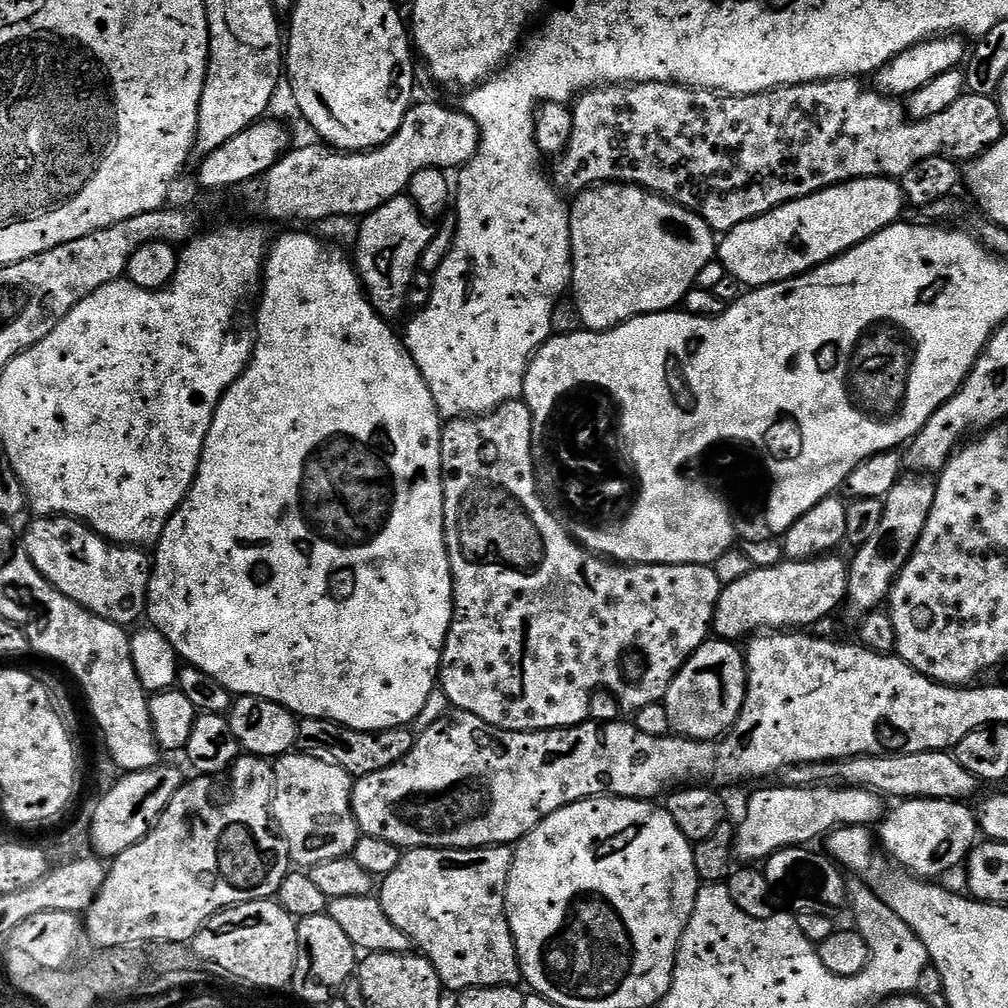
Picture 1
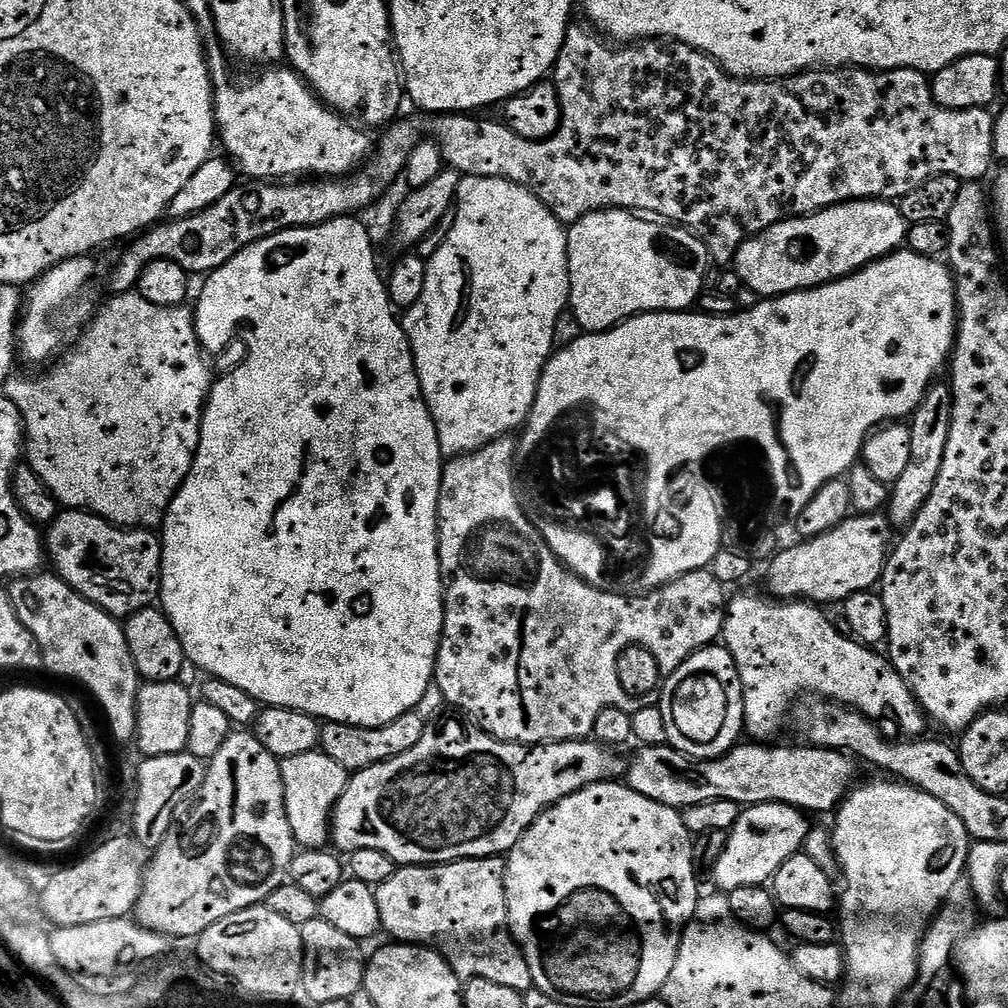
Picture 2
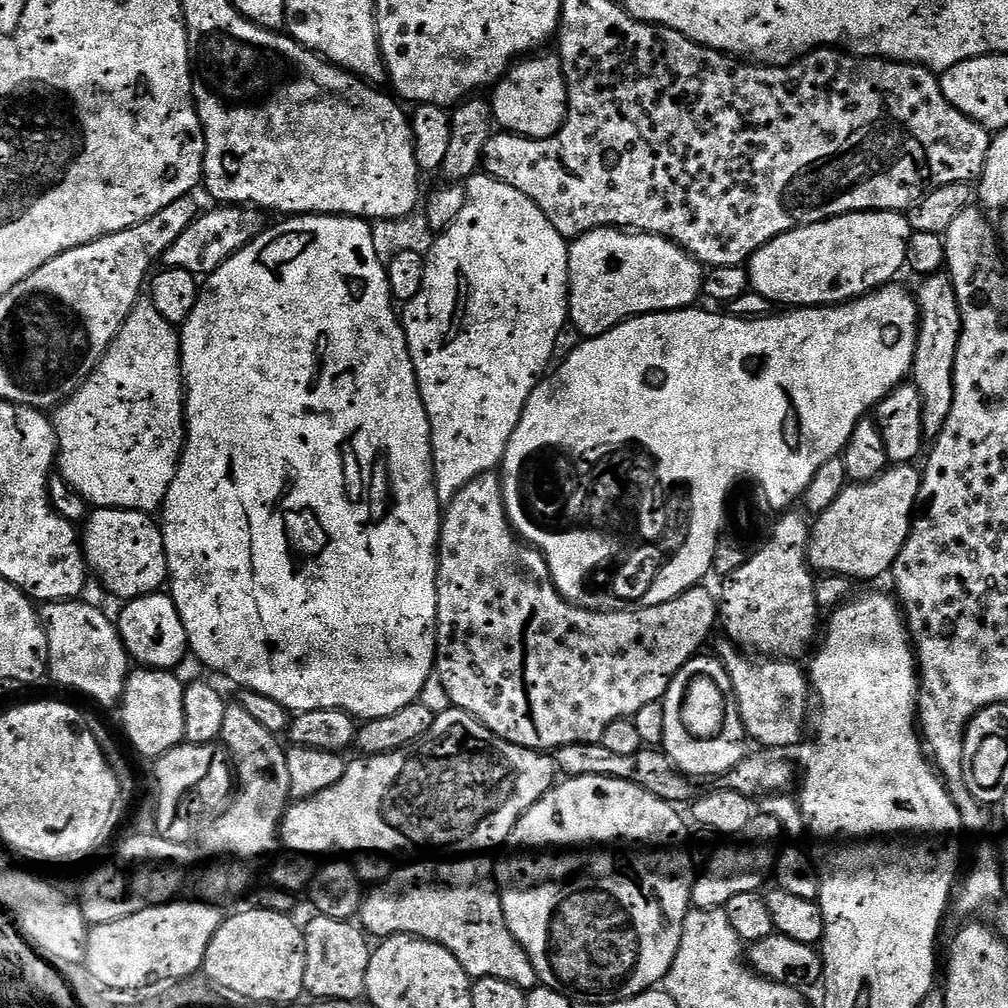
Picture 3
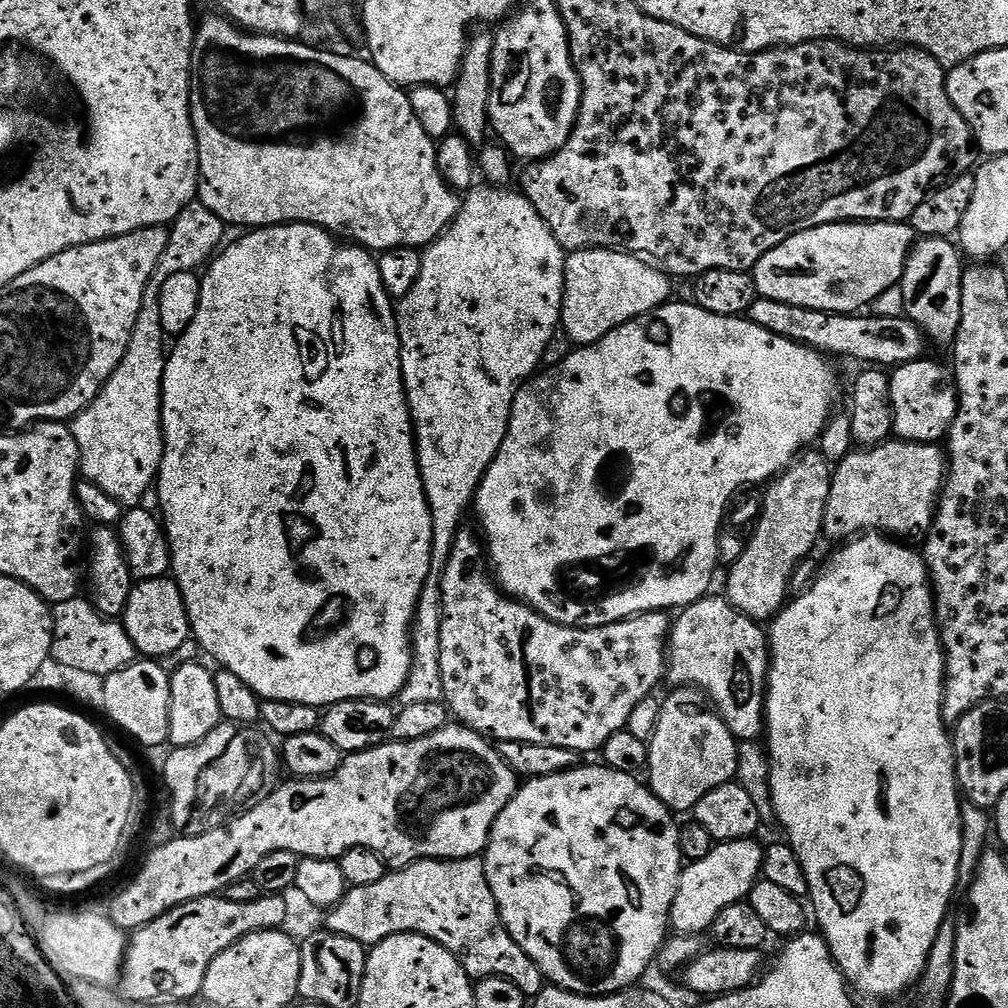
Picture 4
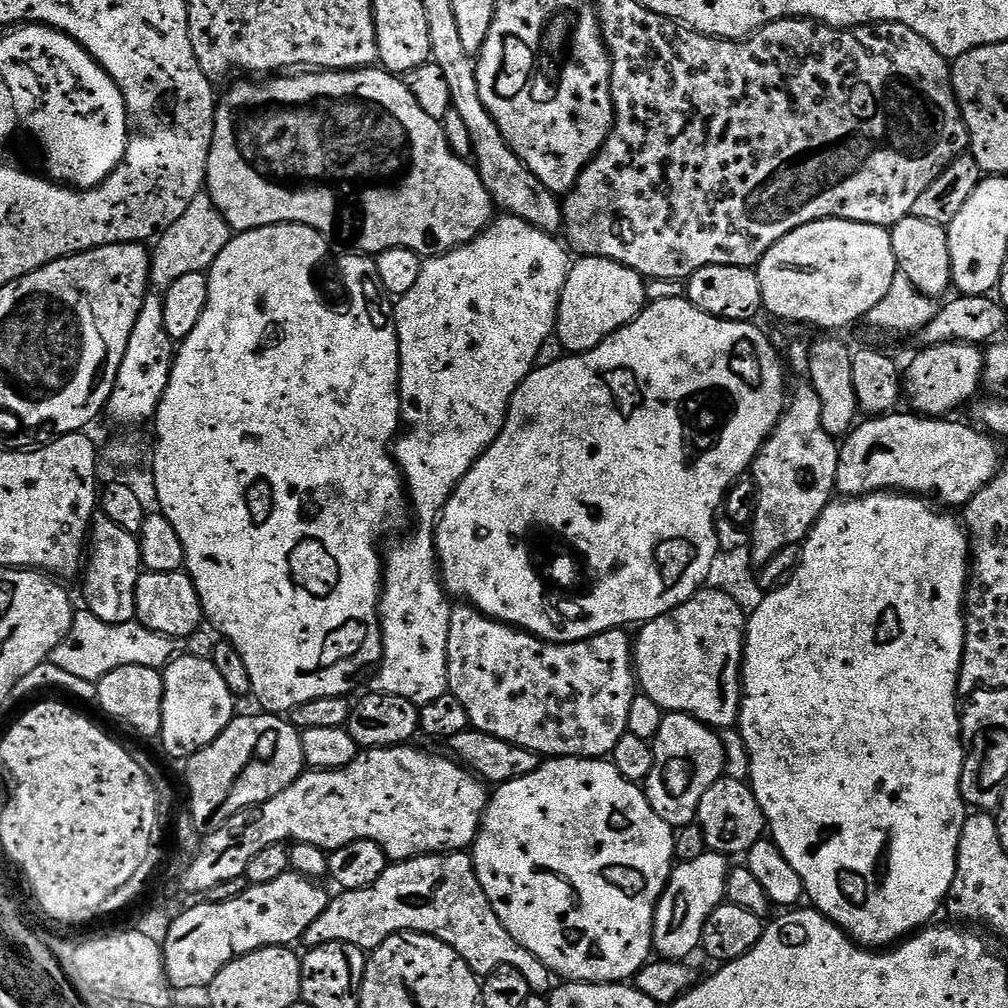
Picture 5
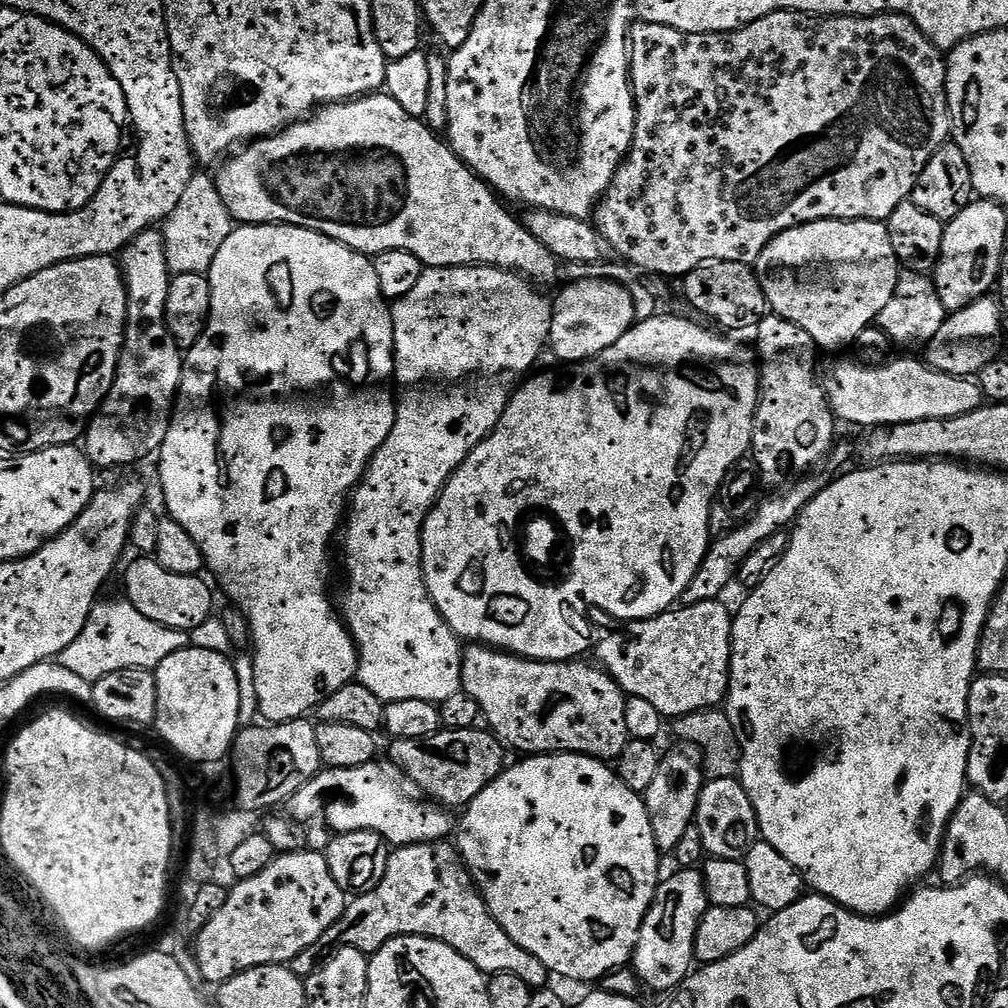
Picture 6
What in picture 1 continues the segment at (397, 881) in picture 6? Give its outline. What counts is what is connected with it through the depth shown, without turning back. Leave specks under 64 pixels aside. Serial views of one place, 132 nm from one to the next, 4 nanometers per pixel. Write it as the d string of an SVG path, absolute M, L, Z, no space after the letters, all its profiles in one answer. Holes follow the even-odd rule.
M494 844L491 848L409 848L403 853L378 891L386 918L416 944L427 956L438 974L441 985L456 994L468 988L503 988L521 983L520 961L516 958L516 943L508 925L504 909L504 895L508 875L512 869L513 849L507 844Z

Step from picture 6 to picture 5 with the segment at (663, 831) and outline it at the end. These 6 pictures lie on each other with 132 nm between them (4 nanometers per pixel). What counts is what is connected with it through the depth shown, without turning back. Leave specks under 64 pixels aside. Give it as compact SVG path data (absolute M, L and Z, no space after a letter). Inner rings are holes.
M670 712L662 718L652 753L654 770L646 781L650 806L654 814L658 814L658 818L673 830L684 828L695 821L702 794L725 775L724 743L720 741L720 732L685 712Z

